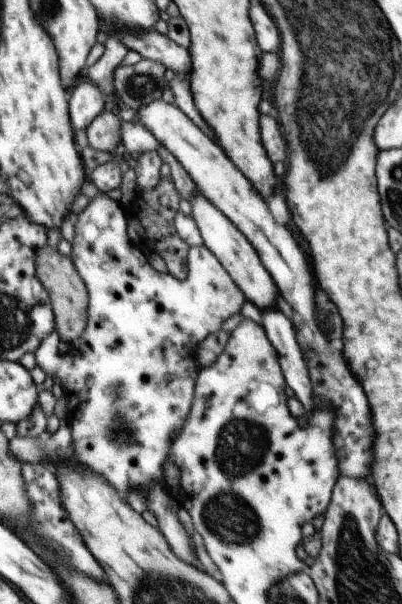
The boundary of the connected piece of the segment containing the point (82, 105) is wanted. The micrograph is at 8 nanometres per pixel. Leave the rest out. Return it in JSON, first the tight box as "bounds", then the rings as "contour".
{"bounds":[70,82,104,128],"contour":[[[82,82],[76,88],[72,88],[70,92],[70,116],[74,118],[74,128],[86,128],[96,115],[99,115],[104,108],[104,97],[100,89],[91,82]]]}

